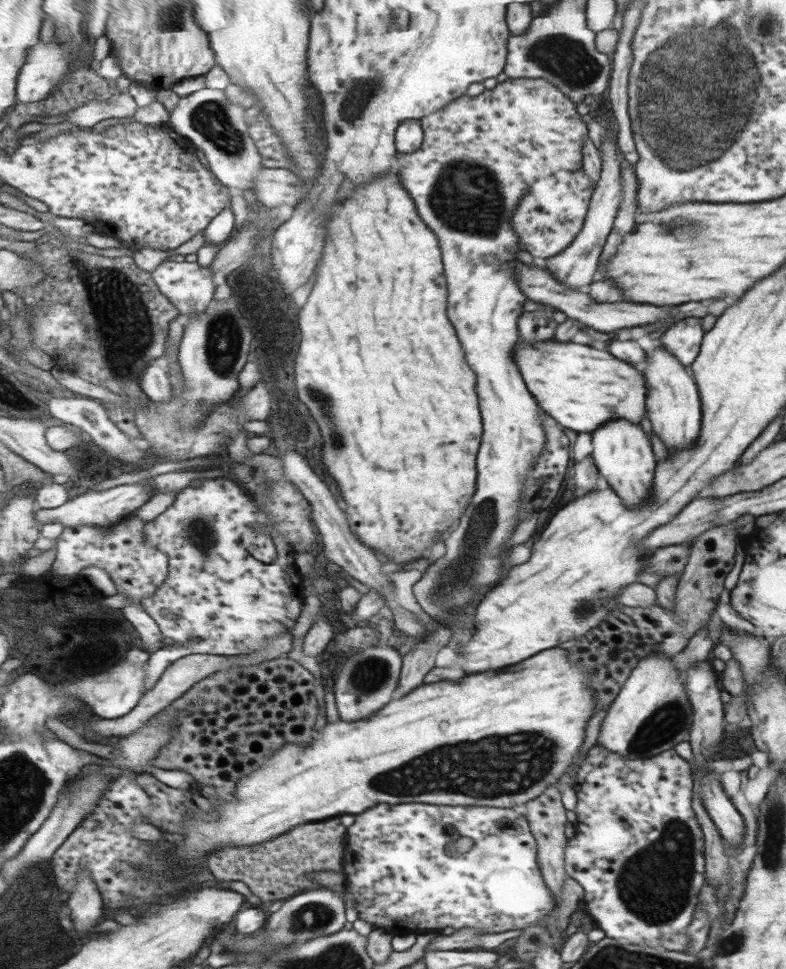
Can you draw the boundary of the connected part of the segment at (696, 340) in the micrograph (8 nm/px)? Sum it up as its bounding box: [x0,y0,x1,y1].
[662,318,704,364]

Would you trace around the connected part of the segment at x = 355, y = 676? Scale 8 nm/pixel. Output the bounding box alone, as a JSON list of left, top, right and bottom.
[335,634,403,720]

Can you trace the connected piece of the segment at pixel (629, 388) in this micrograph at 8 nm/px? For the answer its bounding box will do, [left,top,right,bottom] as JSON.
[514,339,646,432]

